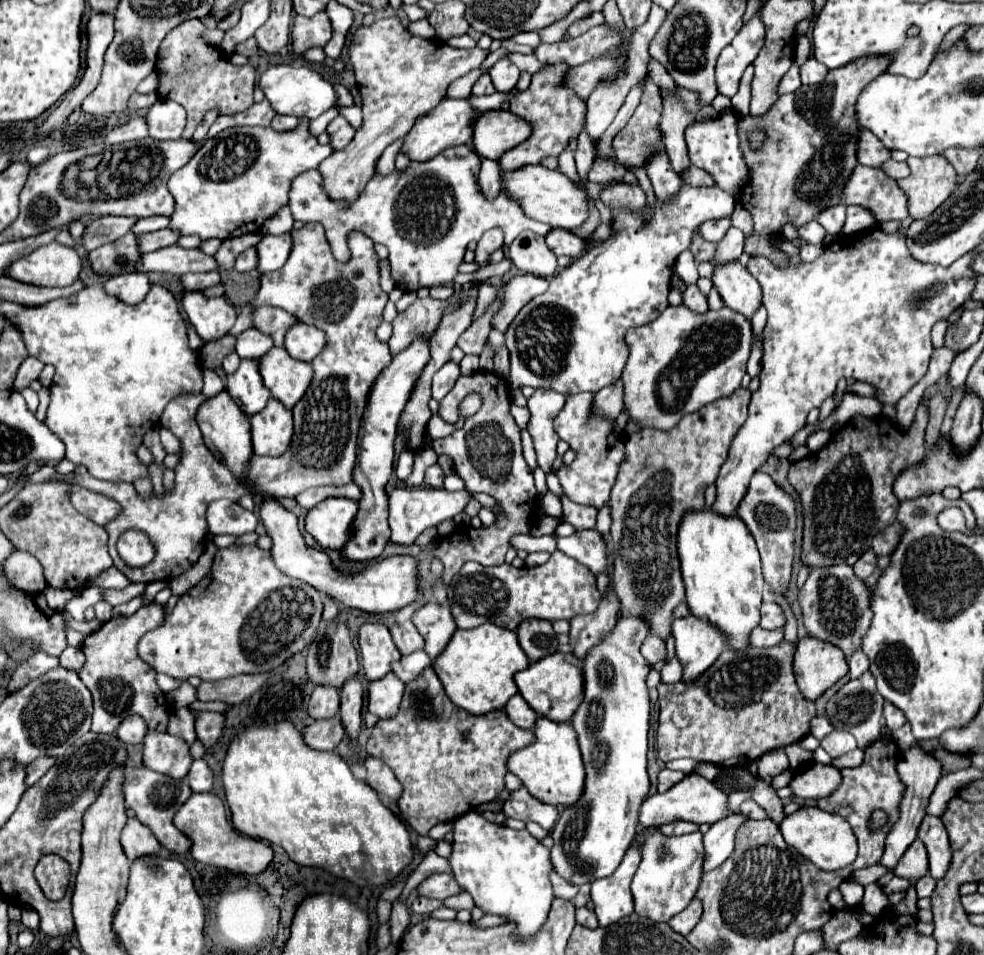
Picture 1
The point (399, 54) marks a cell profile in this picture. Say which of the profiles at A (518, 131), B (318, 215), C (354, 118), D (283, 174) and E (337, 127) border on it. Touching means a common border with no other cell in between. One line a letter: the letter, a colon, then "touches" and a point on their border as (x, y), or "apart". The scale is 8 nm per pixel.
A: apart
B: touches (340, 201)
C: touches (362, 118)
D: touches (324, 159)
E: touches (348, 143)

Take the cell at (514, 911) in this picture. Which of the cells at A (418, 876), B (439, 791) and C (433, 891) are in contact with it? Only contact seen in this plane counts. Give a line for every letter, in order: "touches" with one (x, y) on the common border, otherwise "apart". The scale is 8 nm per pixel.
A: touches (450, 866)
B: touches (465, 813)
C: touches (456, 881)

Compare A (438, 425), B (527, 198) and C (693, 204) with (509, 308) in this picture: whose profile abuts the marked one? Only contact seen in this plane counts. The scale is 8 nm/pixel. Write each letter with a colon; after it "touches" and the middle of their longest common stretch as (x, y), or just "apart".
A: apart
B: apart
C: touches (525, 305)

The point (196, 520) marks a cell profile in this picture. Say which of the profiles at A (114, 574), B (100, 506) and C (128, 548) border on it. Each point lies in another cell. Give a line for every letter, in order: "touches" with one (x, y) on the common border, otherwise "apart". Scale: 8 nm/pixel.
A: touches (123, 573)
B: touches (103, 495)
C: touches (149, 541)

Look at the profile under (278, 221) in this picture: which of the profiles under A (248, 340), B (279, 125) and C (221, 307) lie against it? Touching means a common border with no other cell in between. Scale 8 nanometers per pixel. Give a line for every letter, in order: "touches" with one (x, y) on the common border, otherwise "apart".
A: apart
B: apart
C: apart

